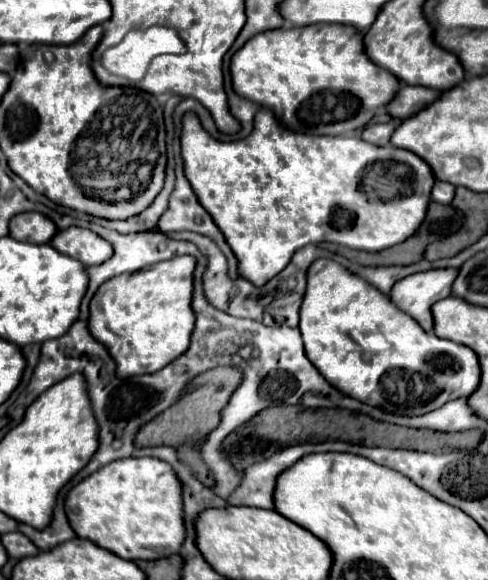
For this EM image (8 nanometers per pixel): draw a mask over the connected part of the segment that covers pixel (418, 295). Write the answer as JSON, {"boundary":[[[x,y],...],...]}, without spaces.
{"boundary":[[[430,269],[408,279],[400,279],[396,287],[390,291],[392,303],[400,307],[400,311],[408,313],[412,319],[424,327],[424,331],[432,333],[432,317],[430,307],[432,303],[450,297],[450,287],[456,279],[456,269]]]}

